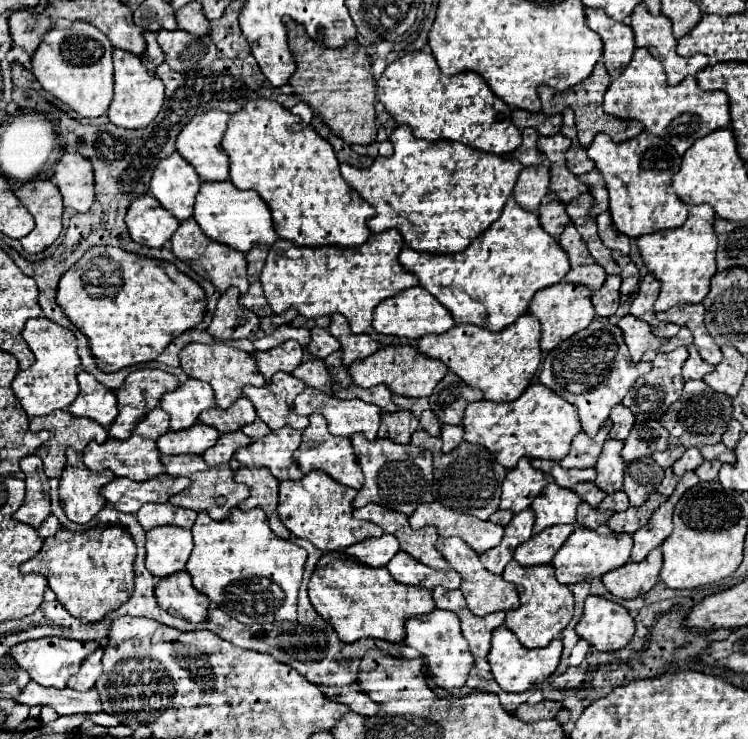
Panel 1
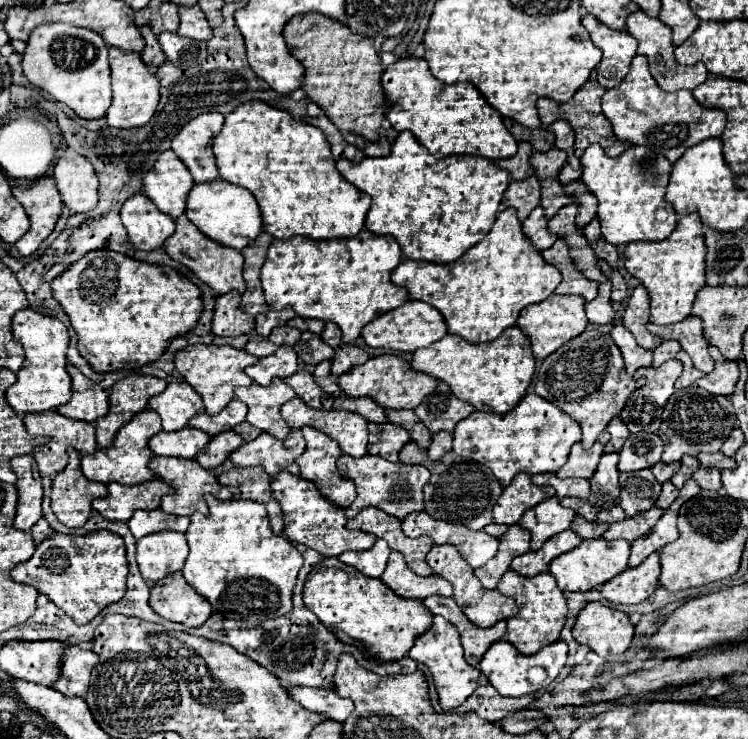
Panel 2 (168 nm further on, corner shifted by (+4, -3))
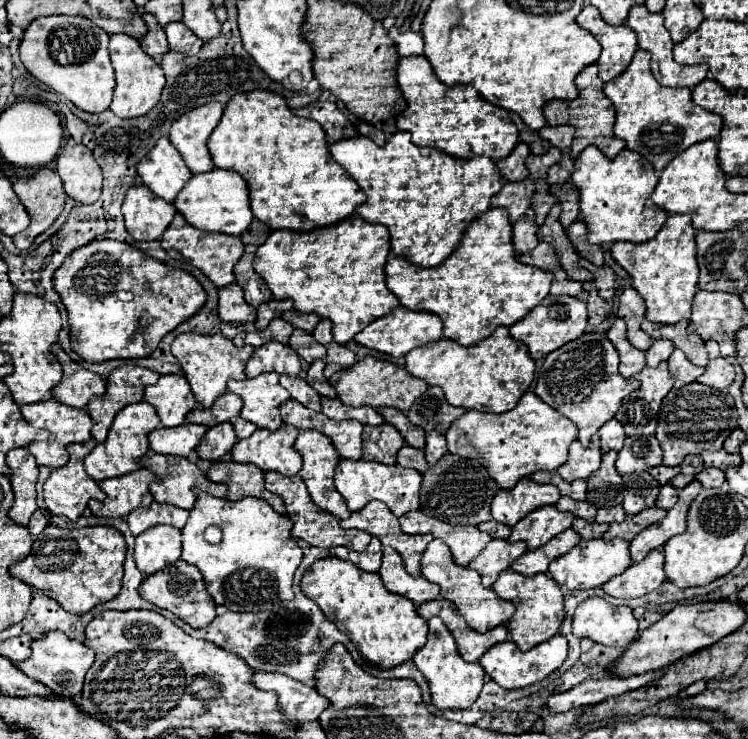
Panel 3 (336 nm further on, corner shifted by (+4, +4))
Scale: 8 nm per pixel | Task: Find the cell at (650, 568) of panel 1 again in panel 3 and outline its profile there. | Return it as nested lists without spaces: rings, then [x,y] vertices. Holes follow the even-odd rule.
[[[654,549],[642,561],[632,563],[622,575],[606,581],[602,589],[616,599],[632,599],[658,589],[664,579],[664,553],[662,549]]]

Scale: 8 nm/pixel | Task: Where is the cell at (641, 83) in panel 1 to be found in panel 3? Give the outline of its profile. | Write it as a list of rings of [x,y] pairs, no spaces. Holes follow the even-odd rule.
[[[638,49],[626,71],[610,83],[604,83],[604,93],[616,109],[614,135],[624,139],[628,149],[648,157],[648,161],[652,161],[654,169],[658,171],[662,171],[676,155],[686,151],[692,143],[704,139],[718,139],[720,135],[722,117],[698,107],[690,97],[690,89],[670,89],[658,85],[650,71],[648,51]]]

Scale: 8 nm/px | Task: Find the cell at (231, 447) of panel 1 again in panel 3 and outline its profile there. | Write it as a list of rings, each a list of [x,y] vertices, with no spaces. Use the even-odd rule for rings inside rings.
[[[220,423],[206,431],[206,437],[200,441],[196,451],[198,451],[200,459],[218,461],[236,445],[236,441],[238,441],[238,437],[234,433],[234,427],[230,423]]]

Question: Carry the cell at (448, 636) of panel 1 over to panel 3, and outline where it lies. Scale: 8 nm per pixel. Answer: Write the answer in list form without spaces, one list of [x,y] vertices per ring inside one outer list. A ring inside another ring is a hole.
[[[432,617],[428,621],[430,633],[428,633],[428,641],[424,647],[420,647],[414,655],[414,663],[416,667],[424,673],[424,677],[430,683],[430,695],[432,695],[432,703],[438,709],[466,709],[470,707],[484,685],[484,669],[480,663],[466,663],[458,649],[456,649],[456,641],[452,637],[452,633],[446,629],[444,621],[440,617]]]

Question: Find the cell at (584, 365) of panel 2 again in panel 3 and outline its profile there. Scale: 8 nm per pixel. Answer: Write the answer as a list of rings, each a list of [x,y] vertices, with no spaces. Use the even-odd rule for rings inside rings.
[[[584,333],[568,345],[562,345],[562,349],[556,349],[544,357],[534,393],[544,403],[574,421],[580,431],[578,439],[584,447],[588,447],[590,437],[616,415],[622,399],[638,387],[638,381],[630,383],[620,375],[618,363],[620,355],[612,341],[608,341],[606,333]]]

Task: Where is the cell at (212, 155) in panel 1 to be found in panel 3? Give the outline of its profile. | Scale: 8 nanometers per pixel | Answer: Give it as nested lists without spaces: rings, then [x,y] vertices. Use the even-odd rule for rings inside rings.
[[[208,103],[202,107],[196,107],[184,117],[180,117],[170,127],[170,141],[180,151],[182,159],[186,161],[188,169],[196,173],[204,173],[214,169],[214,161],[208,151],[208,137],[214,131],[222,117],[222,105],[220,103]]]

